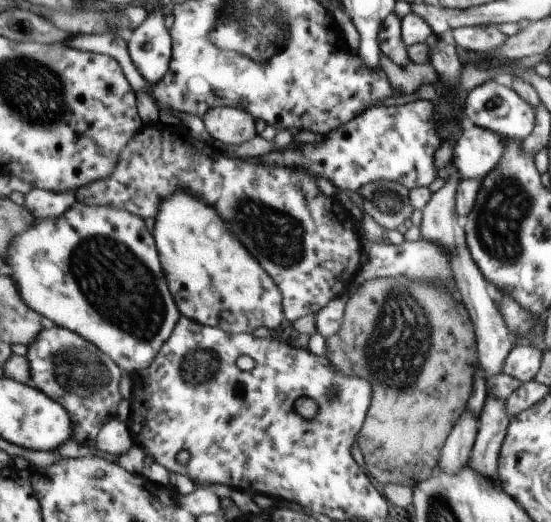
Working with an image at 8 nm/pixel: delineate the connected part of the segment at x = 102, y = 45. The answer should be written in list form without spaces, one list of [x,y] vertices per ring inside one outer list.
[[[115,30],[98,35],[75,33],[67,40],[66,45],[81,51],[104,54],[116,59],[134,92],[147,90],[149,94],[152,94],[151,85],[138,72],[131,60],[127,42],[120,35],[117,35]]]

